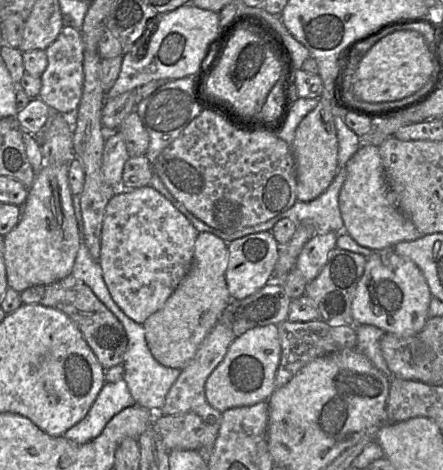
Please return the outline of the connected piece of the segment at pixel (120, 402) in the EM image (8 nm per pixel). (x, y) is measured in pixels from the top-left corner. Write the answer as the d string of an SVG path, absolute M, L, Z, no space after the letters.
M105 382L85 417L62 436L78 444L98 437L113 416L135 405L126 382Z

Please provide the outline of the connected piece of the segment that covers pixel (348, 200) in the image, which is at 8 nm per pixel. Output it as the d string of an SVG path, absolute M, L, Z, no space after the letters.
M362 144L346 164L346 171L347 177L339 194L339 209L345 232L360 246L379 251L393 248L399 242L413 241L422 236L397 205L384 175L379 147Z

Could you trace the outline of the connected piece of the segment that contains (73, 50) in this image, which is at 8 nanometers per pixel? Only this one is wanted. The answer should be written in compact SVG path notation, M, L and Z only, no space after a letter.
M63 27L56 40L45 50L47 67L41 75L41 89L38 97L52 111L68 114L77 110L84 85L84 42L80 30Z

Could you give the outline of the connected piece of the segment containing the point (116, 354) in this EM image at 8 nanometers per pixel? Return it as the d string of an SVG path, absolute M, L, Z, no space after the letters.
M73 275L50 285L36 285L20 293L22 304L40 304L66 314L77 326L104 370L122 365L127 336L114 314L94 295L91 289Z

